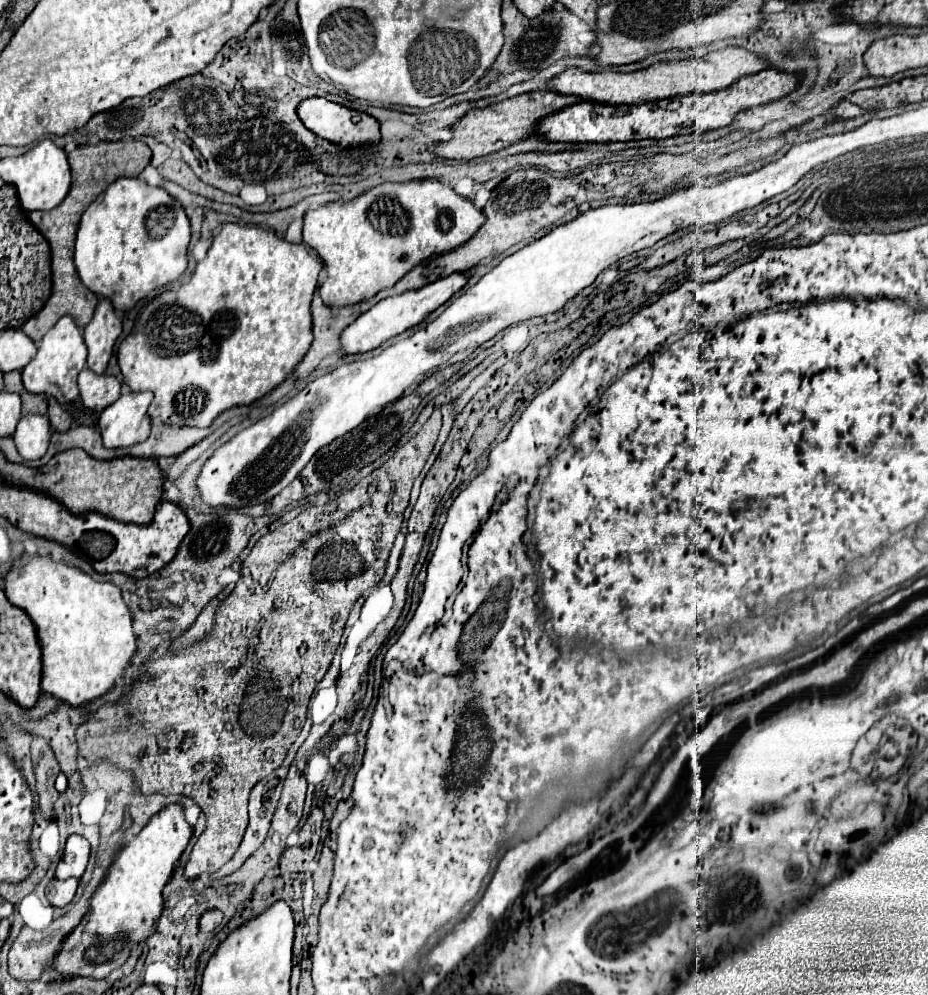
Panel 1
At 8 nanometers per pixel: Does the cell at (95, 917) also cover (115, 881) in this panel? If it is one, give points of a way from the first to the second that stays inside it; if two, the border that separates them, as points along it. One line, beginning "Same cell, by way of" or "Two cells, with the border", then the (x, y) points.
Same cell, by way of (109, 900)

